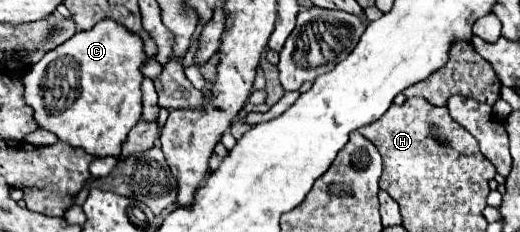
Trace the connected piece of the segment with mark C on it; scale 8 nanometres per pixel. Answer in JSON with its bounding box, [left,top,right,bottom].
[23,18,151,156]

